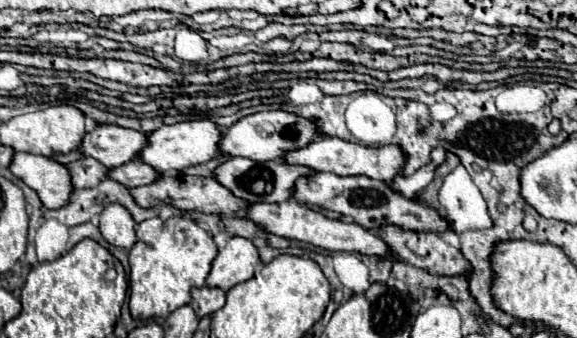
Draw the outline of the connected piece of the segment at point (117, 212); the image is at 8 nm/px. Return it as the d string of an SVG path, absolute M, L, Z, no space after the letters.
M109 204L103 208L99 230L103 240L117 248L129 250L137 242L135 222L127 212L127 208L123 208L121 204Z

